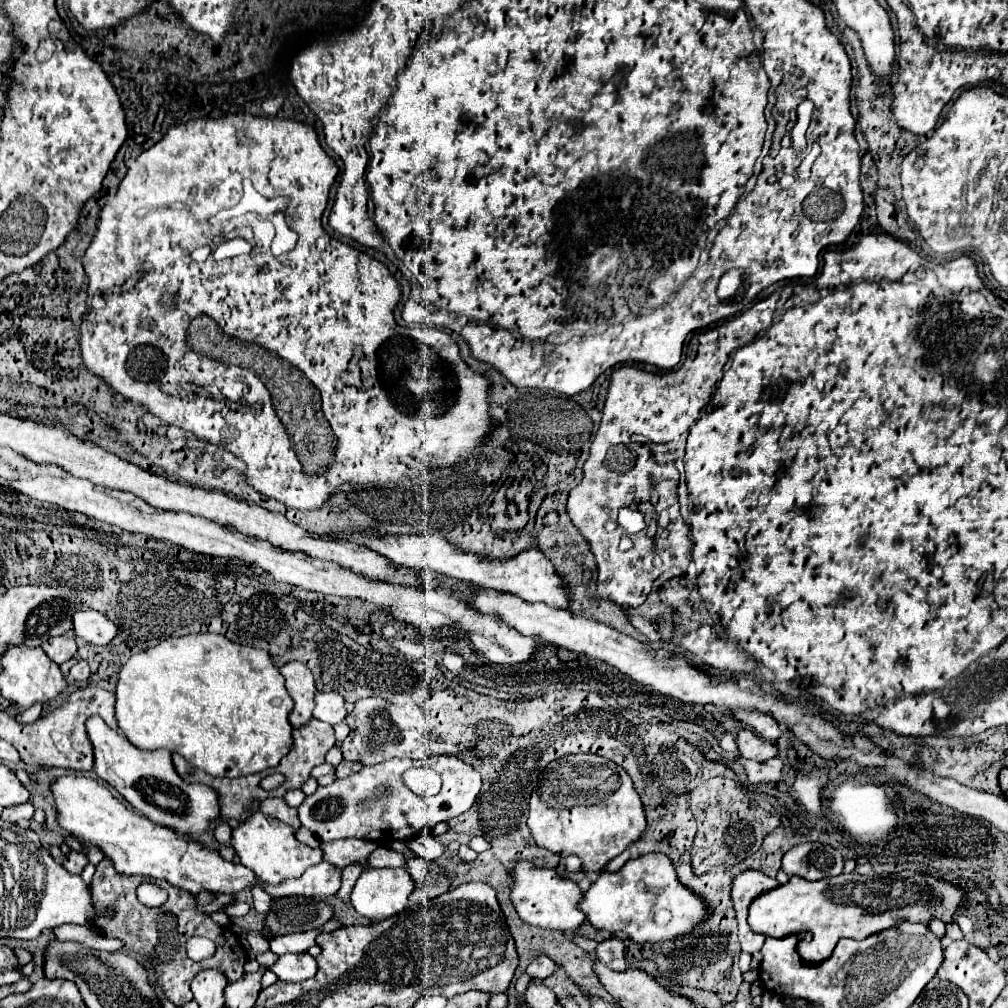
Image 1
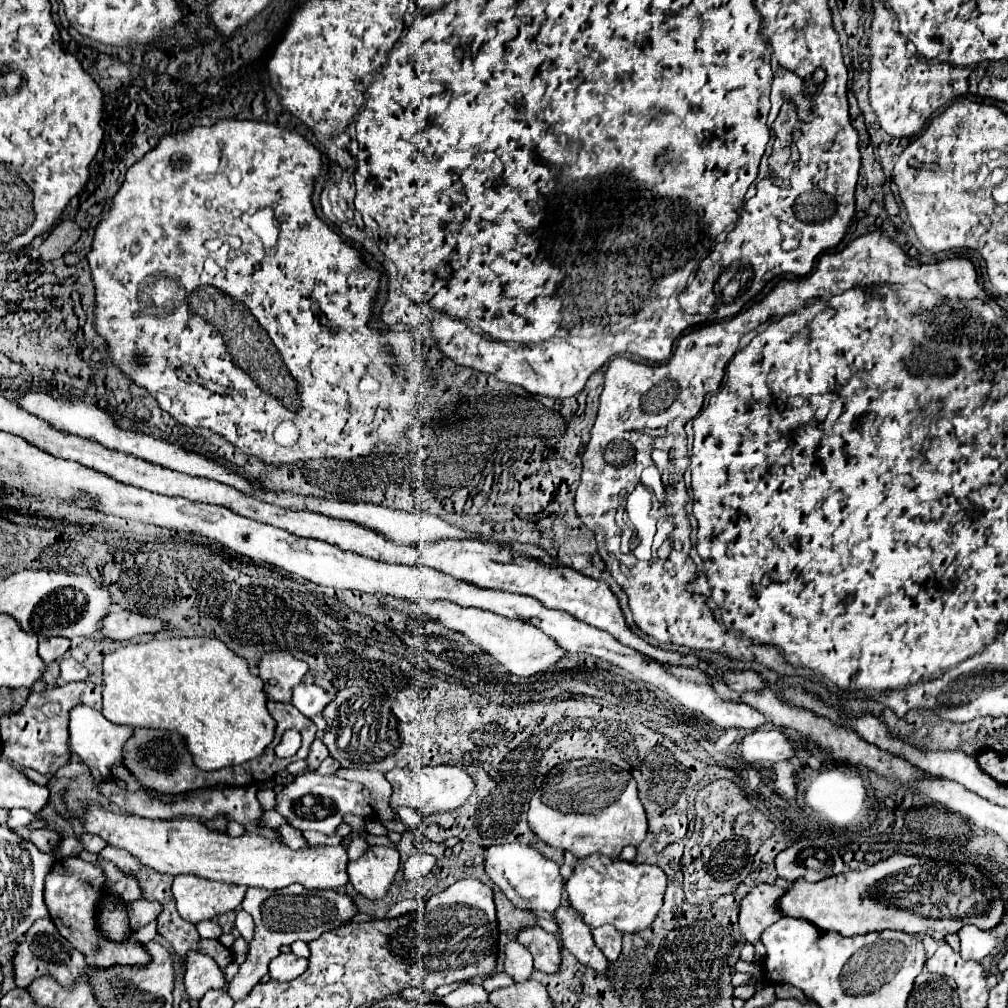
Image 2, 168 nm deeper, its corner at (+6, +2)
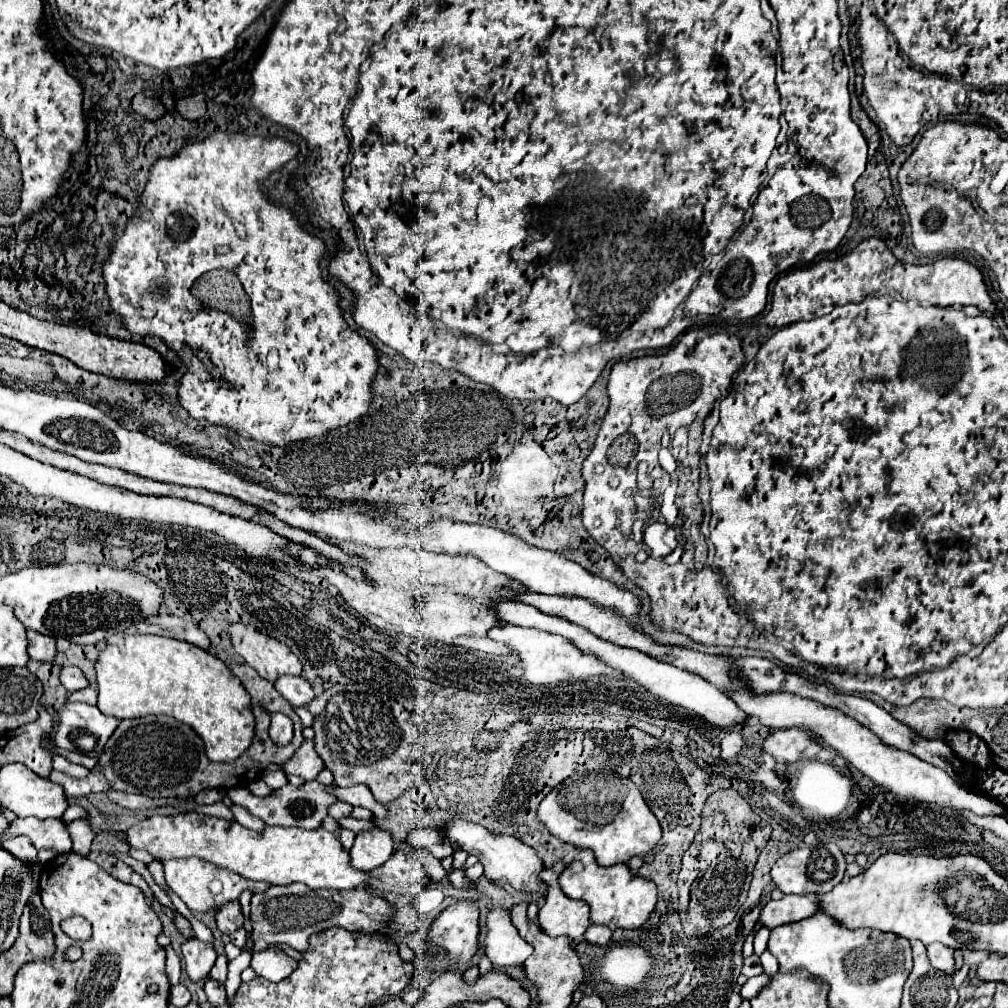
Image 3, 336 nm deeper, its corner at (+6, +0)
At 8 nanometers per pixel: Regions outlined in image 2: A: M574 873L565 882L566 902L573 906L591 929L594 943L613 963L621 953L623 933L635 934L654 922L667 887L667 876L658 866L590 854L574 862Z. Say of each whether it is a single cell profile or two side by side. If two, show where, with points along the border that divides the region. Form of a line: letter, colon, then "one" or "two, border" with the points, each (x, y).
A: two, border (591, 929), (600, 925), (611, 924), (622, 933)

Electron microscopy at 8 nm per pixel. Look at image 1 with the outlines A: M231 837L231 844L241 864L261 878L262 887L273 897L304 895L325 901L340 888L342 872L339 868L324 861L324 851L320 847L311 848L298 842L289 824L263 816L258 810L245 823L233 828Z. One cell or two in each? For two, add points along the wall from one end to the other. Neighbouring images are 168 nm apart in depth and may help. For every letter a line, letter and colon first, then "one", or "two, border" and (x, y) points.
A: two, border (323, 861), (309, 867), (298, 878), (288, 878), (276, 885), (267, 882), (263, 883)

